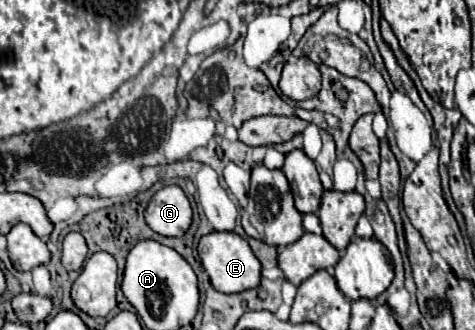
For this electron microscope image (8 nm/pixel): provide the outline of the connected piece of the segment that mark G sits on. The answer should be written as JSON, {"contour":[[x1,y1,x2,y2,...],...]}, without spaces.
{"contour":[[166,186,152,196,144,218,160,236,184,236,192,222,192,206,180,186]]}

